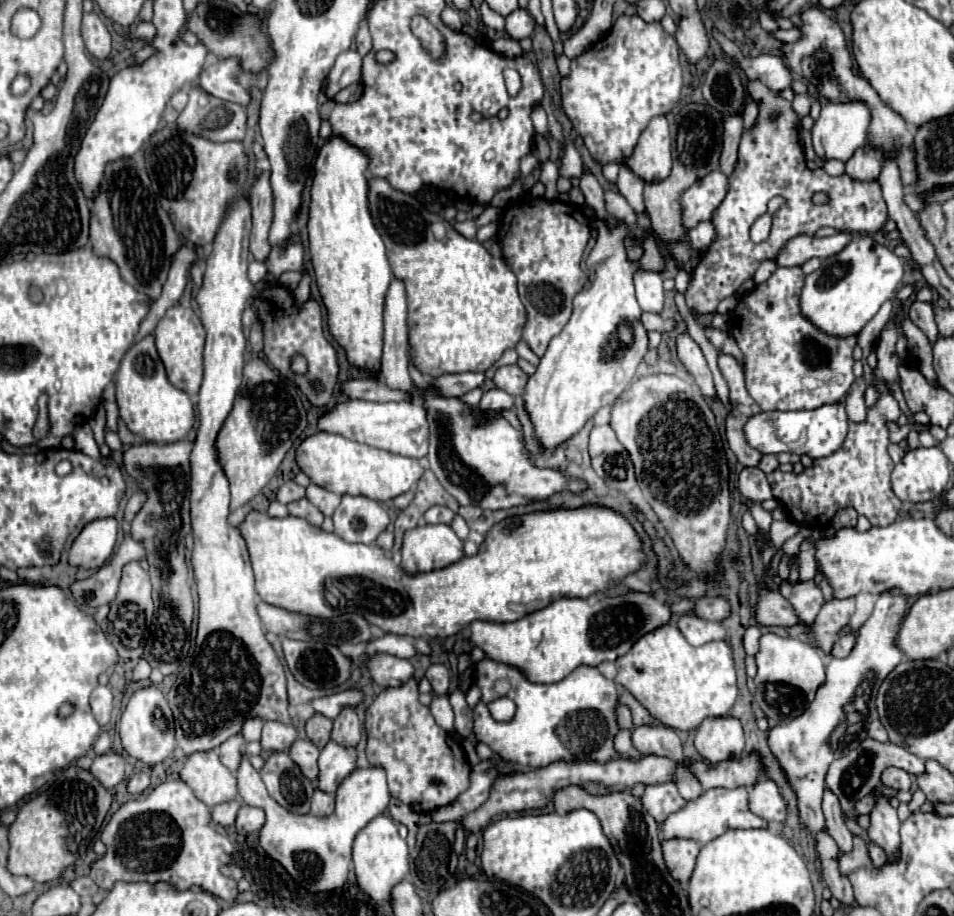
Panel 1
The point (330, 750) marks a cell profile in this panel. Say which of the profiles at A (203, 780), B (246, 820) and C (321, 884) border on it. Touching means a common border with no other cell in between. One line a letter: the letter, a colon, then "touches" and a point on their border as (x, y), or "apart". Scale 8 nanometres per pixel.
A: apart
B: apart
C: touches (343, 779)

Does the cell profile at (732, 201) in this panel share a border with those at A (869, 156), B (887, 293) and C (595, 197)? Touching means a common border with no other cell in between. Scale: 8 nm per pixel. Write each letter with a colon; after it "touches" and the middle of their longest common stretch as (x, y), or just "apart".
A: touches (860, 180)
B: touches (861, 233)
C: apart

